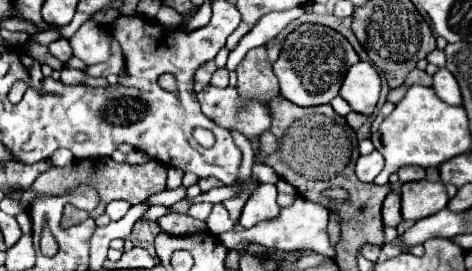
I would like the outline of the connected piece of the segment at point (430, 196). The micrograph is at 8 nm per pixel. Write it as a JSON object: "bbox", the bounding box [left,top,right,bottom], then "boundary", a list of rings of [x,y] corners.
{"bbox":[402,181,448,221],"boundary":[[[412,181],[402,185],[402,219],[418,221],[430,217],[448,205],[448,193],[444,183]]]}

